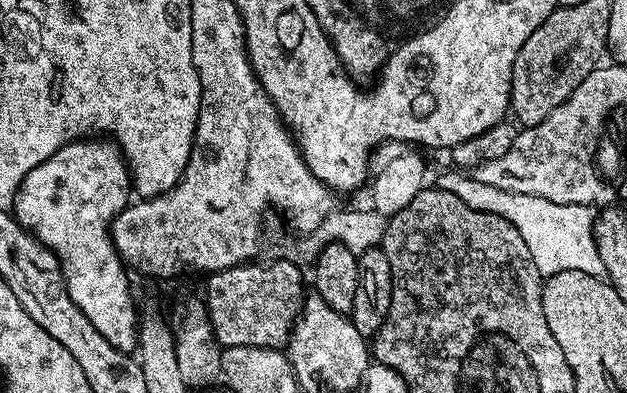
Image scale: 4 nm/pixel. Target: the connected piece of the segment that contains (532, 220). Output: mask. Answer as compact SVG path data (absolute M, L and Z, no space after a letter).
M455 174L459 175L446 177L443 190L455 193L455 197L459 197L463 205L471 205L471 209L495 213L511 221L511 225L519 229L519 237L527 241L527 249L531 249L531 257L541 276L548 277L563 270L579 270L581 273L600 277L605 275L603 261L599 261L599 250L596 249L596 239L593 236L595 211L592 206L559 205L543 197L507 193L491 185L483 185L483 181L475 181L464 174Z

